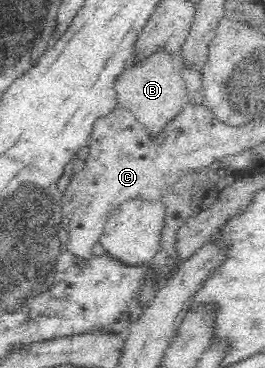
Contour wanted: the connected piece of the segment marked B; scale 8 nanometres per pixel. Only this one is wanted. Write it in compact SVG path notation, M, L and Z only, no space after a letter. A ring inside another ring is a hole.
M159 51L151 57L136 63L131 61L128 67L119 75L119 83L115 85L119 105L127 108L135 117L145 125L147 131L159 132L165 130L168 124L176 119L181 109L188 103L186 83L182 78L180 69L176 67L175 54Z

